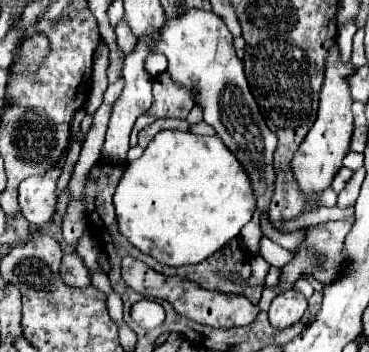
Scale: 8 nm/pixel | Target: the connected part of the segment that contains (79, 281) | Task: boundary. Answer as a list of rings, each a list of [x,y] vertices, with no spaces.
[[[76,253],[62,257],[60,275],[68,287],[88,287],[90,285],[90,271],[84,267],[82,259]]]

